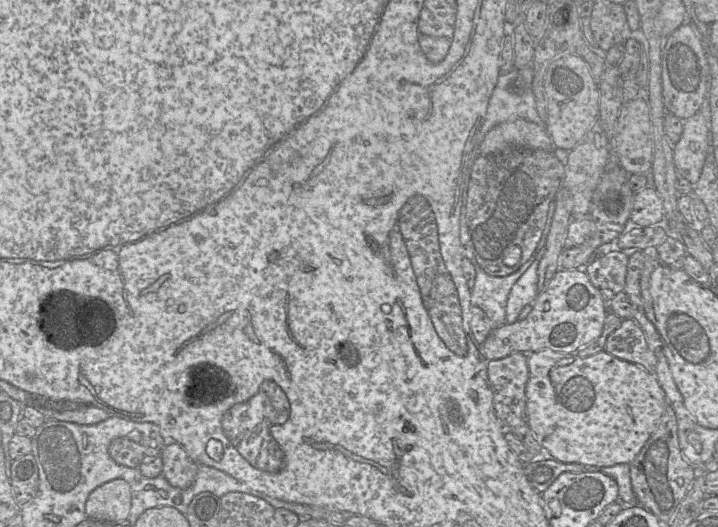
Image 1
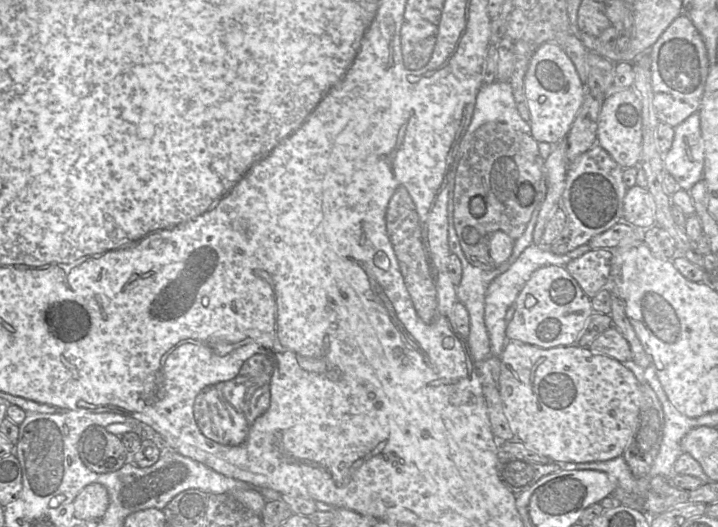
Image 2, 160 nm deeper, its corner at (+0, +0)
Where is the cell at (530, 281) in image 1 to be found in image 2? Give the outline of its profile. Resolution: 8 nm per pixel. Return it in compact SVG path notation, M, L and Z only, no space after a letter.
M533 243L521 253L521 255L509 267L507 271L500 274L490 282L485 295L484 321L489 336L491 356L499 357L501 355L507 341L507 311L510 306L515 303L519 293L523 289L526 282L530 279L533 272L541 267L549 265L565 267L570 261L581 257L583 254L589 252L592 249L593 248L591 246L586 244L576 248L575 250L567 254L557 255L549 250L549 246L536 245Z

